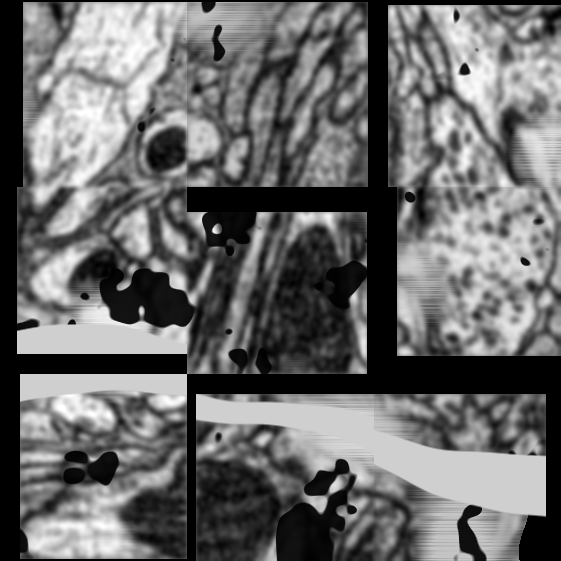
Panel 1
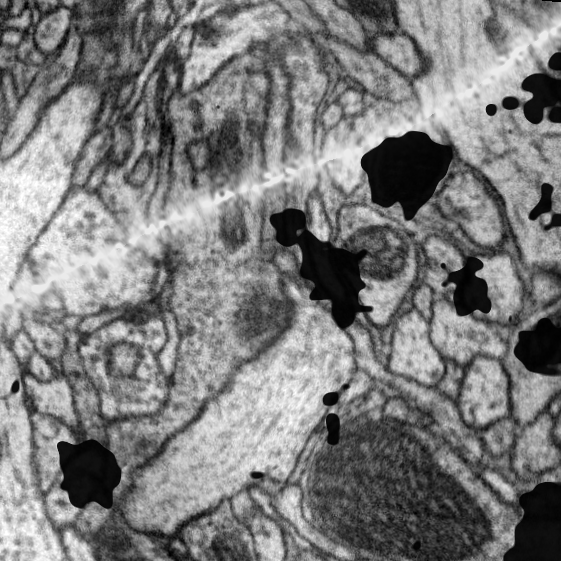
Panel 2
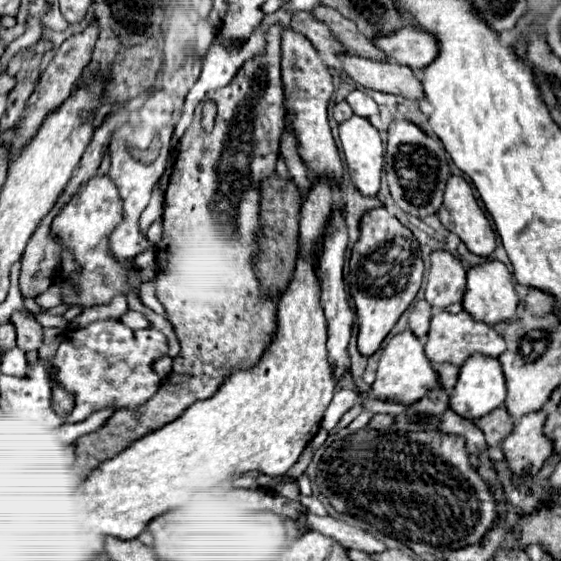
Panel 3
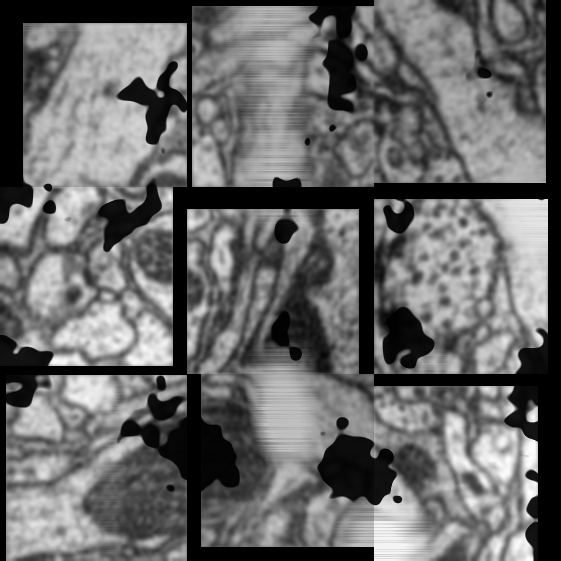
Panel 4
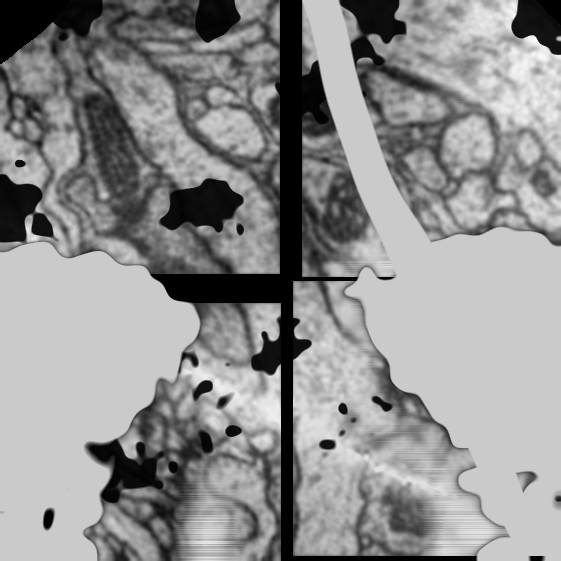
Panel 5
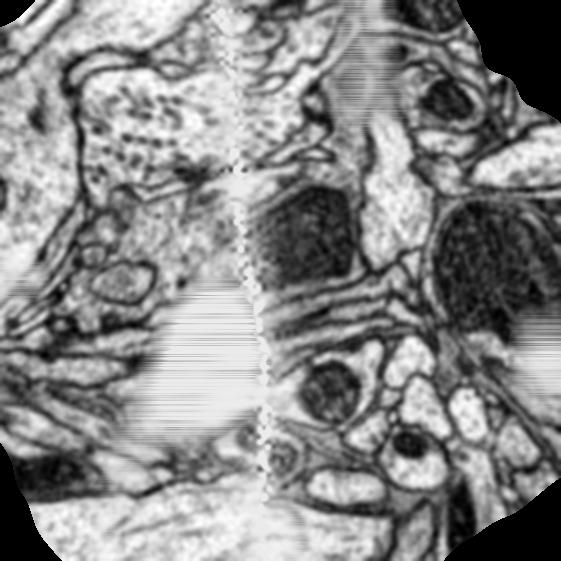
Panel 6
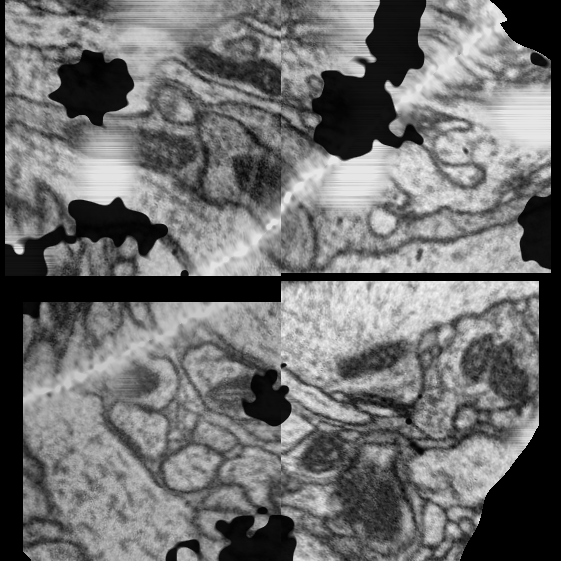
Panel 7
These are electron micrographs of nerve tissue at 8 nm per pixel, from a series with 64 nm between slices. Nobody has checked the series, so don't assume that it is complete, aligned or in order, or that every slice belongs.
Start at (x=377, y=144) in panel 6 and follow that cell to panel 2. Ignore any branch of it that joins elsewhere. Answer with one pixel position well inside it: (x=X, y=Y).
(x=268, y=418)

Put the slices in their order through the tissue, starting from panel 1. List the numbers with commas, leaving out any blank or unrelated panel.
1, 6, 4, 2, 3, 5, 7

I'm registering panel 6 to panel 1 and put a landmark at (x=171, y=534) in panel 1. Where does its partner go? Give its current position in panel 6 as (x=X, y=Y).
(x=537, y=293)

